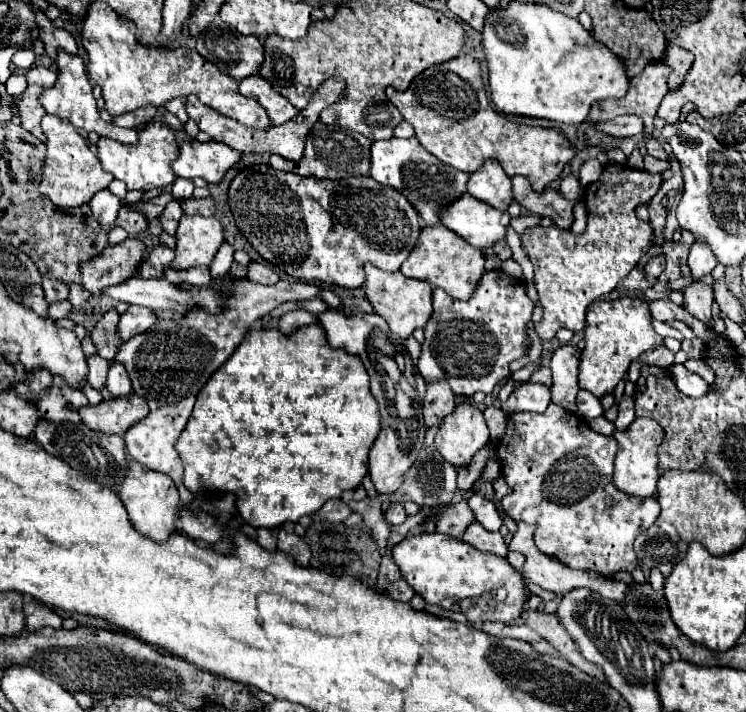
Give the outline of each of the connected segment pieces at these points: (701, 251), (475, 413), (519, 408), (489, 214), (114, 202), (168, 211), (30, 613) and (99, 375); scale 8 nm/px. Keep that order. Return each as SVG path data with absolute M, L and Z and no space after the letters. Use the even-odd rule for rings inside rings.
M694 242L688 256L688 268L692 272L692 278L702 280L704 276L710 276L714 266L716 258L712 258L712 250L708 250L708 246L702 246L700 242Z
M464 402L444 418L436 434L436 448L456 468L466 468L474 454L490 442L488 426L478 408Z
M522 382L518 390L510 394L510 398L502 404L502 410L506 414L516 414L516 412L536 412L542 414L550 404L550 390L544 384L532 384L532 382Z
M462 194L442 214L442 224L462 236L474 248L488 248L506 238L506 226L510 224L508 212L496 210L486 202Z
M102 190L100 194L96 194L92 198L92 214L94 218L100 222L104 232L110 232L114 228L114 222L118 218L118 210L122 208L122 200L114 194L110 194L108 190Z
M170 202L170 204L164 208L164 214L160 216L162 228L164 228L170 236L174 236L174 234L176 234L176 228L178 228L178 222L180 222L182 216L184 216L184 212L182 212L180 204L178 204L178 202Z
M26 600L24 602L24 618L26 618L26 628L28 630L40 630L44 626L52 628L62 628L62 618L54 614L48 606L36 600Z
M94 356L94 358L88 358L88 366L90 366L88 384L90 384L94 390L102 390L102 388L106 386L106 376L108 376L110 362L108 362L108 360L102 360L100 356Z

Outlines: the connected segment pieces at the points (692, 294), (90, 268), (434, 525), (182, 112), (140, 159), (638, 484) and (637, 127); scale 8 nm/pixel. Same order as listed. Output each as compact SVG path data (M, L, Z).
M692 282L684 292L684 308L710 326L710 304L712 304L712 290L702 282Z
M128 238L118 246L106 246L100 258L86 262L82 270L82 284L94 296L100 298L102 290L116 286L132 278L146 258L146 246L138 238Z
M462 500L458 504L448 506L438 516L428 518L422 524L422 532L440 532L440 534L448 534L448 536L460 538L472 522L476 522L476 516L468 508L468 504Z
M174 98L166 104L166 108L180 120L180 124L184 126L188 122L188 114L186 114L186 98Z
M146 124L146 128L140 132L140 140L136 146L124 146L116 140L100 138L96 148L102 168L114 174L114 178L126 182L128 190L170 190L170 186L176 180L172 172L172 162L178 158L178 142L174 138L174 132L166 124Z
M636 418L628 430L624 432L614 432L614 438L618 440L618 454L614 462L614 484L618 490L624 494L632 494L638 498L648 498L656 496L656 484L660 480L660 470L658 470L658 446L664 440L664 430L660 424L648 418Z
M620 116L620 118L614 118L612 122L594 124L594 128L614 138L630 138L630 136L642 134L642 120L636 116Z

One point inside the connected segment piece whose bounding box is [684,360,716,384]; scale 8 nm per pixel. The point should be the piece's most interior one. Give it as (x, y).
(699, 367)

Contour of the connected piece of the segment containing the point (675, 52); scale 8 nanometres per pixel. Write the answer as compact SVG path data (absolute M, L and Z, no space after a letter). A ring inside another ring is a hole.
M668 46L668 58L664 60L664 64L668 64L672 68L672 74L670 74L670 90L678 90L690 70L694 62L694 54L690 50L684 50L680 46Z

